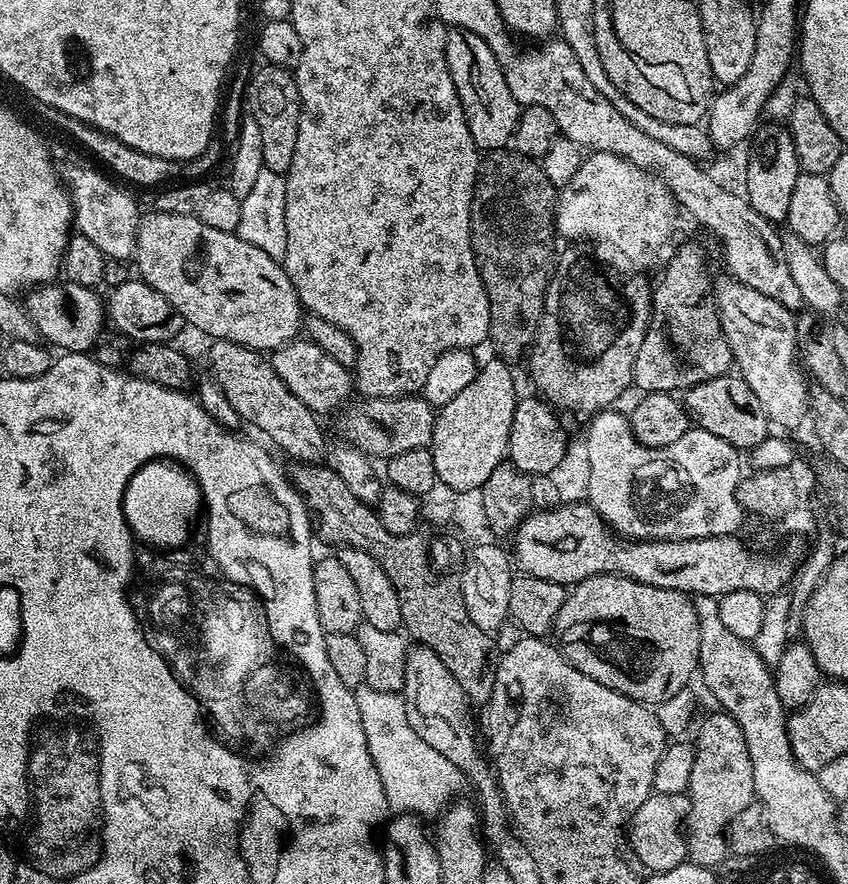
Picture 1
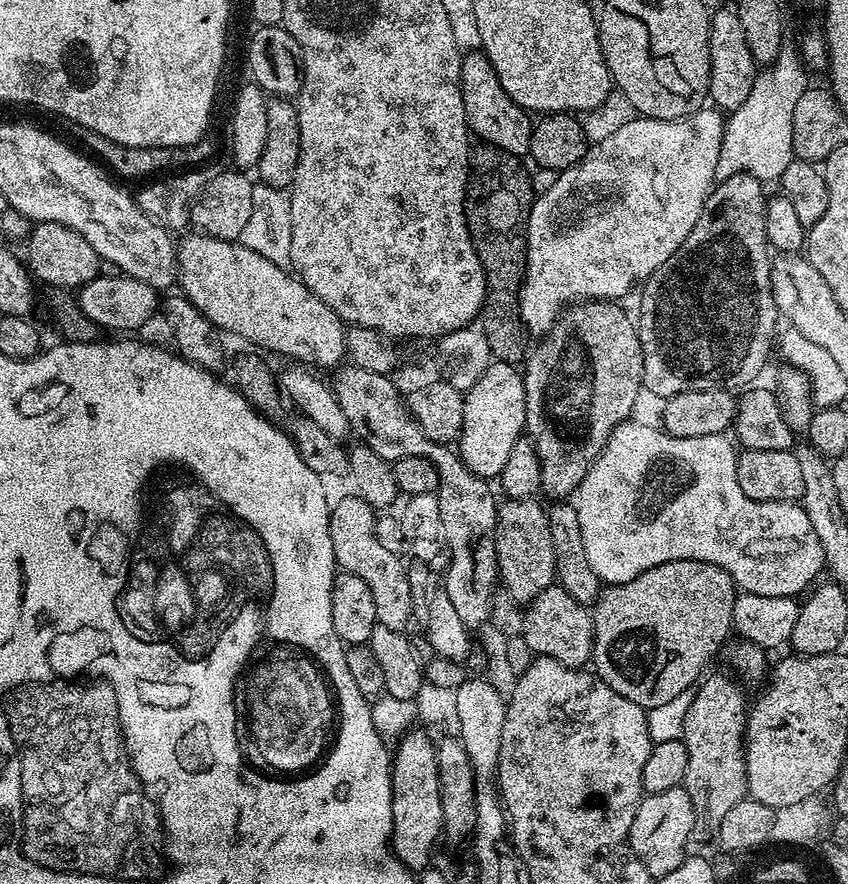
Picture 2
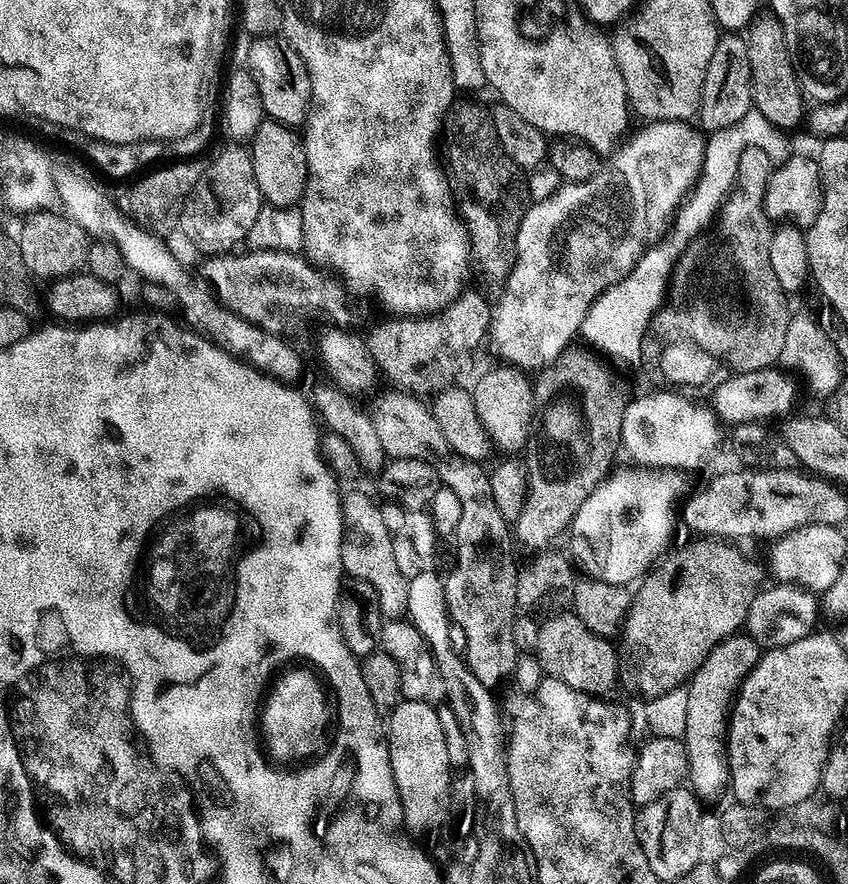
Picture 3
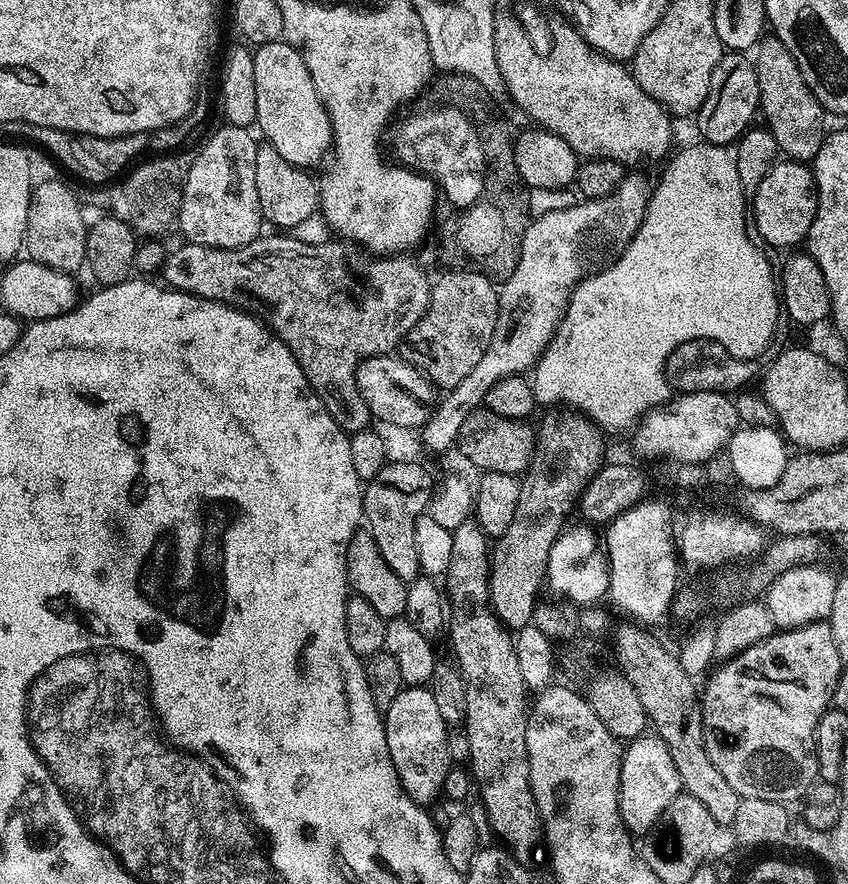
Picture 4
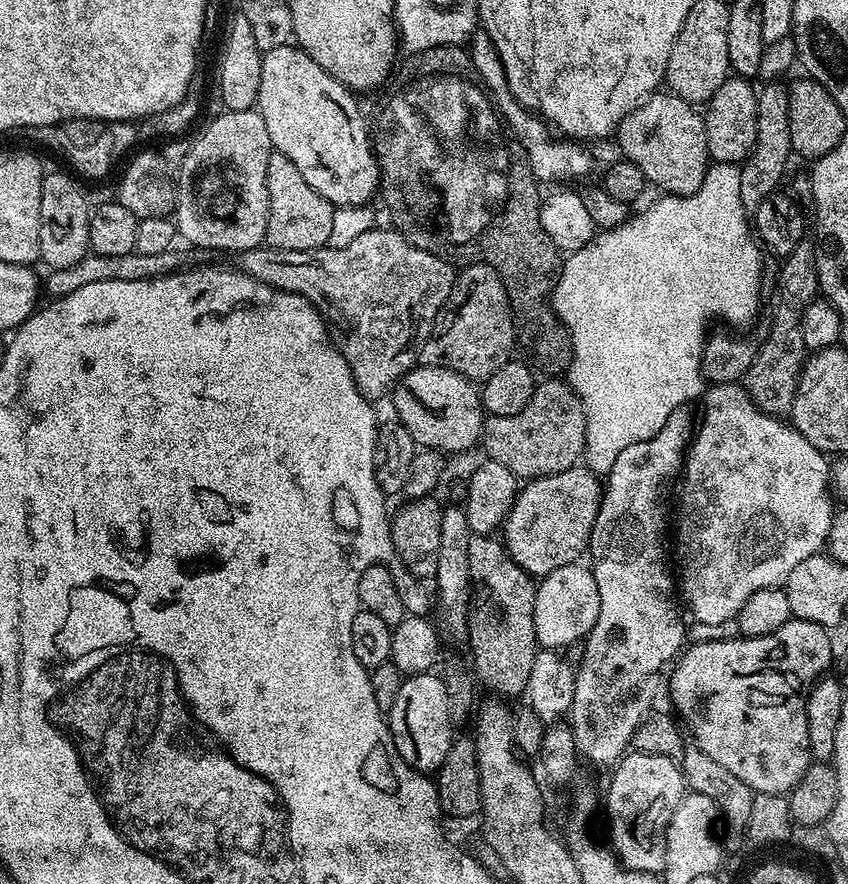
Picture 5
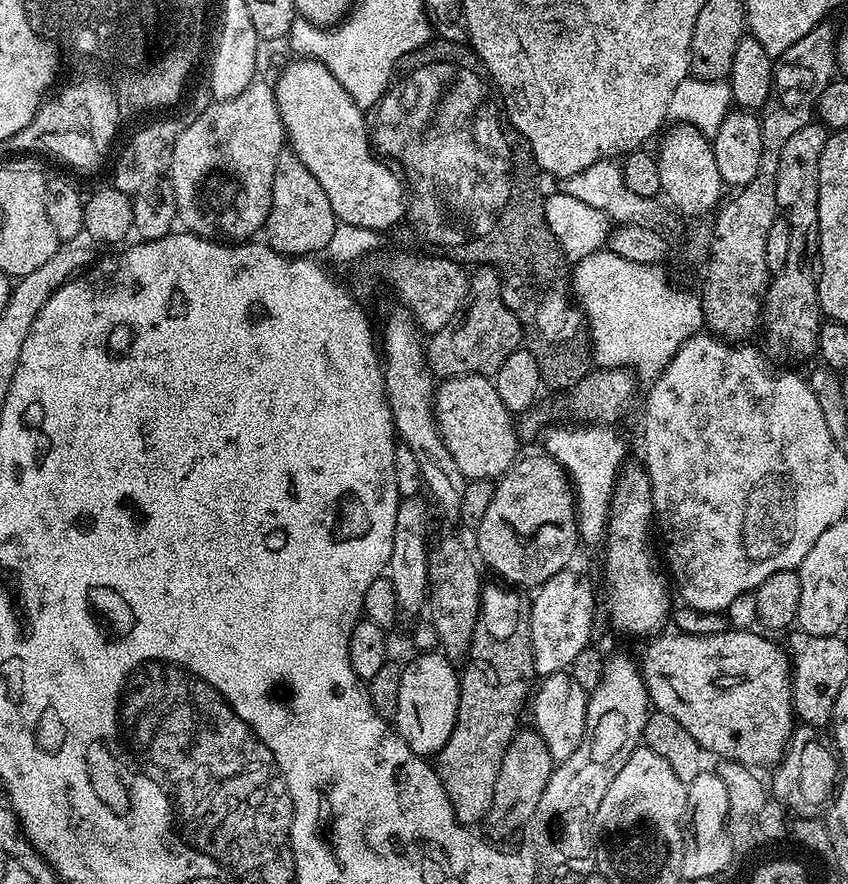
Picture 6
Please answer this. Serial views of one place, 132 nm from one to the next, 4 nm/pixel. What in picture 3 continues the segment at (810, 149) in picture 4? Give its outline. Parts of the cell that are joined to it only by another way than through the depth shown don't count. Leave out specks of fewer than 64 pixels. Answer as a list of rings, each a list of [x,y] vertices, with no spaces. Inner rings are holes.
[[[761,10],[748,24],[743,33],[746,42],[746,54],[750,58],[750,74],[752,75],[752,102],[755,111],[766,118],[775,128],[789,130],[805,123],[806,93],[800,87],[800,79],[794,70],[794,62],[790,58],[790,50],[786,46],[786,30],[782,30],[782,22],[771,10]]]

